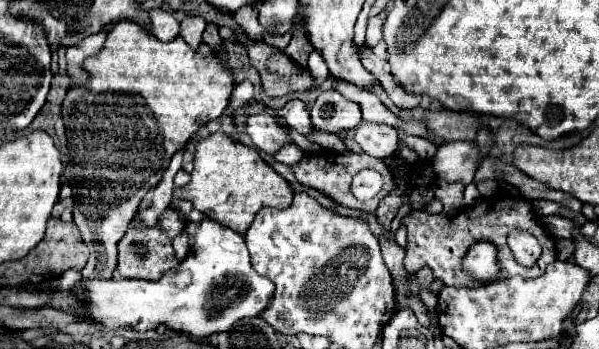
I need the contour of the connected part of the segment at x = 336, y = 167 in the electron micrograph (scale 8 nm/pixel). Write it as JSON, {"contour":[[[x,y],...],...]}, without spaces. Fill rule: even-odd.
{"contour":[[[335,151],[307,153],[307,155],[305,155],[297,165],[293,165],[291,169],[293,169],[293,173],[295,173],[295,179],[297,179],[301,185],[311,187],[311,189],[317,189],[319,193],[323,193],[323,195],[327,195],[329,199],[333,199],[337,205],[343,205],[343,207],[349,207],[349,209],[357,209],[357,211],[363,211],[363,213],[375,213],[377,207],[379,207],[379,203],[381,203],[381,199],[385,199],[385,197],[393,191],[393,187],[395,187],[395,177],[393,177],[393,173],[389,171],[389,167],[387,167],[381,159],[373,159],[373,157],[369,157],[366,153],[357,154],[351,152],[345,153],[345,155],[335,153]],[[367,168],[377,169],[377,171],[383,175],[385,183],[383,183],[381,191],[379,191],[373,199],[369,199],[369,201],[357,201],[357,199],[353,197],[353,193],[351,193],[351,179],[353,179],[353,176],[359,171]]]}

